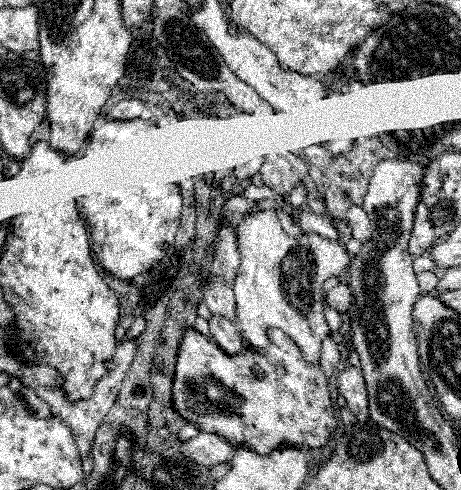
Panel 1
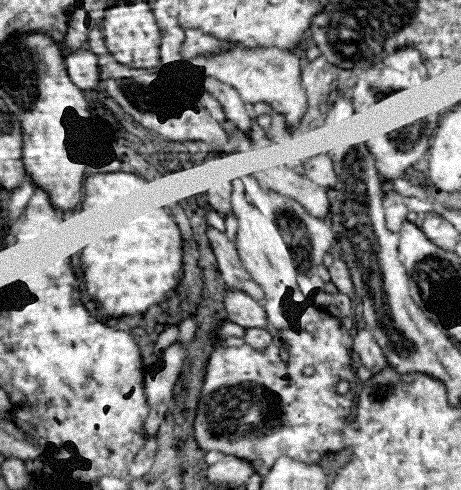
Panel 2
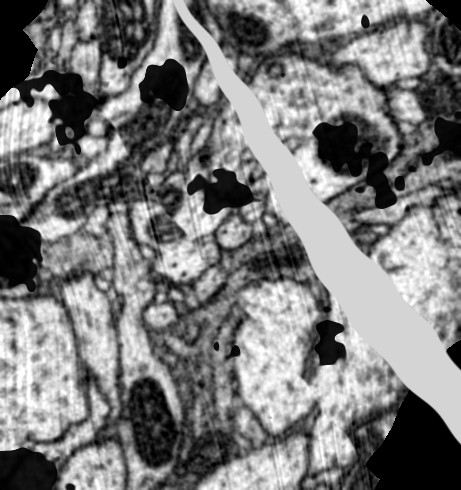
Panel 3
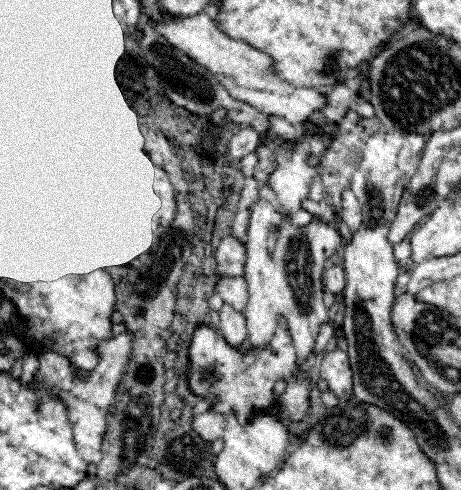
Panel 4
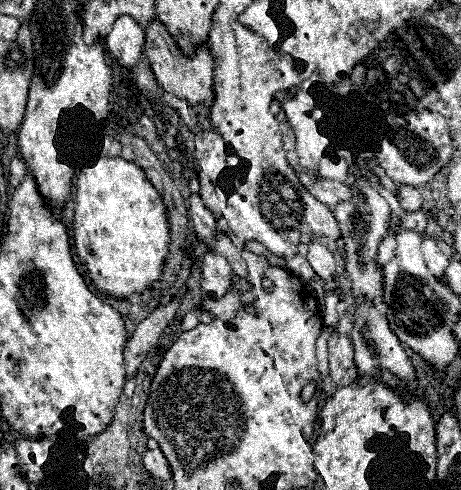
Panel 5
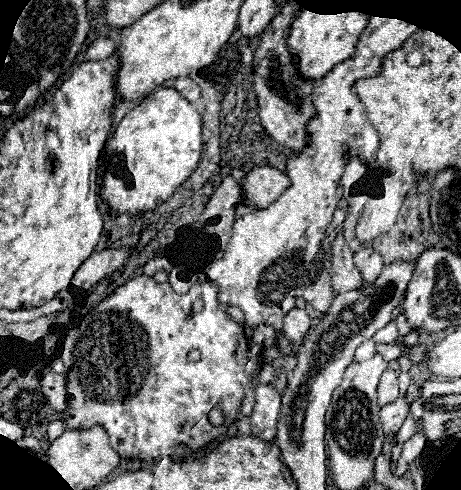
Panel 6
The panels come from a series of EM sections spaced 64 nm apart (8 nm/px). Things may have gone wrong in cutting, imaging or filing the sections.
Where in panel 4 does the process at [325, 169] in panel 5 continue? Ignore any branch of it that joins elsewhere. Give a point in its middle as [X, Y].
[352, 210]

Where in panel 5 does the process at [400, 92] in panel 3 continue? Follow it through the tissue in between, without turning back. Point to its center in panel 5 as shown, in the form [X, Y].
[155, 461]

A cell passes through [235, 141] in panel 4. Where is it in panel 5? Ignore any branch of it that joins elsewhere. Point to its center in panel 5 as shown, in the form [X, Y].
[207, 154]

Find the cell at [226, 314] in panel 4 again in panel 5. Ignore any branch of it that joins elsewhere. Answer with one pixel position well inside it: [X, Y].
[227, 308]

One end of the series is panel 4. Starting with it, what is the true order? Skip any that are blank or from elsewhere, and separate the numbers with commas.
4, 1, 3, 2, 6, 5

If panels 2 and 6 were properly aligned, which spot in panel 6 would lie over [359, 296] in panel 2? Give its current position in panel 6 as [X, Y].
[293, 361]

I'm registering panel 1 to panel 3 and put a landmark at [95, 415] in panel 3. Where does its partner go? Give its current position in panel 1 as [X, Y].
[228, 22]

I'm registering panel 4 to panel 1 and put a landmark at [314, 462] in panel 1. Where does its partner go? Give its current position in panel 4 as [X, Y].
[290, 446]

